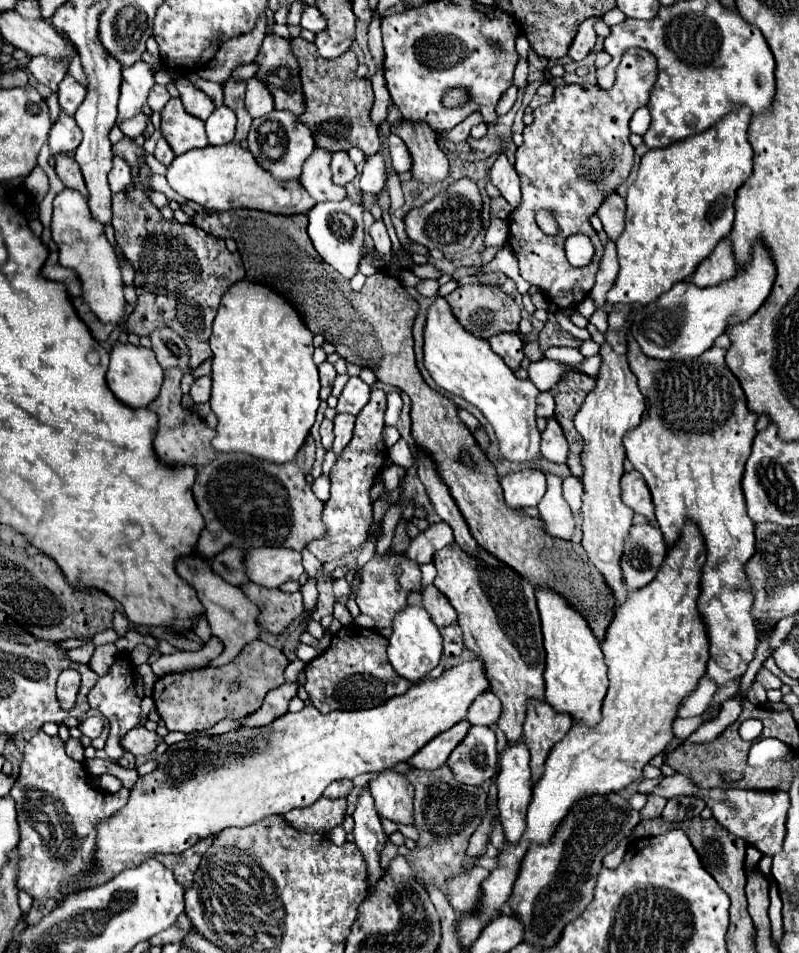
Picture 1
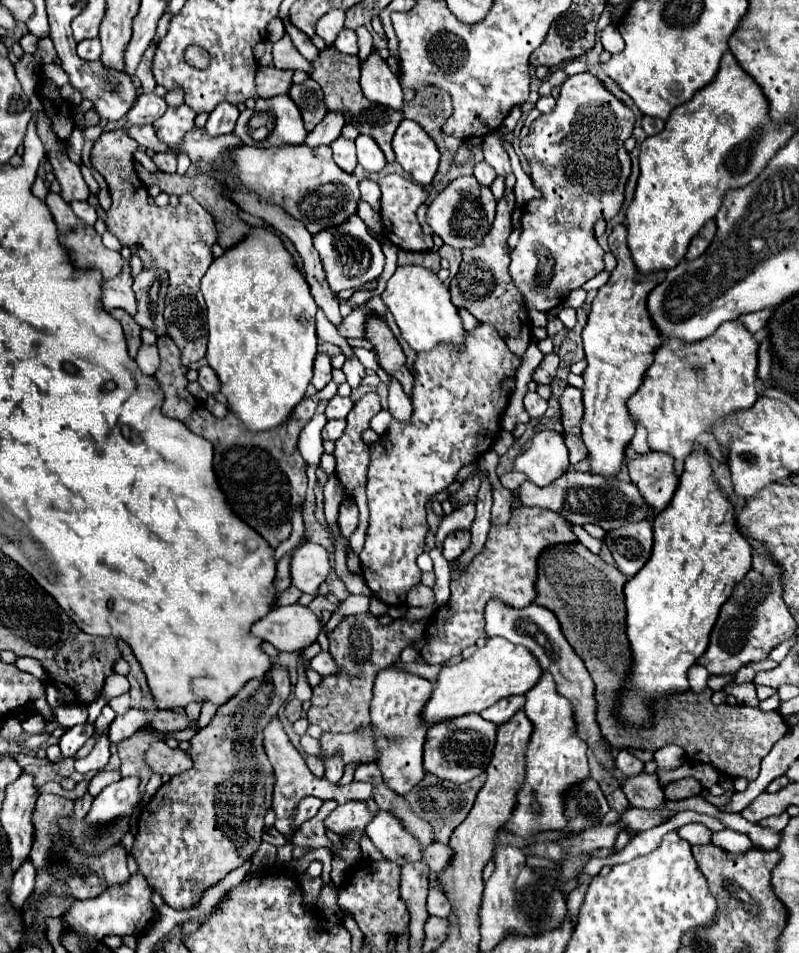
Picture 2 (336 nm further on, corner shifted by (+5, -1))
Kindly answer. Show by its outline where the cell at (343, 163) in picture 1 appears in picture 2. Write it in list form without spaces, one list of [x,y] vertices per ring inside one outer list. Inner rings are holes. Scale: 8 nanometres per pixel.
[[[338,137],[332,145],[332,151],[334,151],[334,161],[336,165],[346,171],[346,173],[352,173],[358,165],[356,161],[356,147],[354,147],[354,141],[348,141],[344,137]]]

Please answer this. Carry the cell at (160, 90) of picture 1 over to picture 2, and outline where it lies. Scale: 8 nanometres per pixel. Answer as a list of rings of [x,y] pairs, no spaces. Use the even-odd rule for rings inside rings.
[[[140,93],[134,107],[128,111],[128,125],[152,123],[166,111],[166,101],[154,93]]]

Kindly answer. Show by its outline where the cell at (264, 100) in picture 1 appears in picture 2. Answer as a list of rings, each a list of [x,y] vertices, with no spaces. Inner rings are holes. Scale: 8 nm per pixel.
[[[260,67],[256,73],[256,95],[270,99],[286,95],[292,85],[292,71],[280,71],[276,67]]]

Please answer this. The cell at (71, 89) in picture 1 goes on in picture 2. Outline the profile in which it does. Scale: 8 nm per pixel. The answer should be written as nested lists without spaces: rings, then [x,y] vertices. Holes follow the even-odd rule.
[[[98,39],[78,43],[78,57],[80,59],[84,59],[84,61],[96,61],[96,59],[100,59],[100,55],[102,55],[102,47],[100,47]]]

